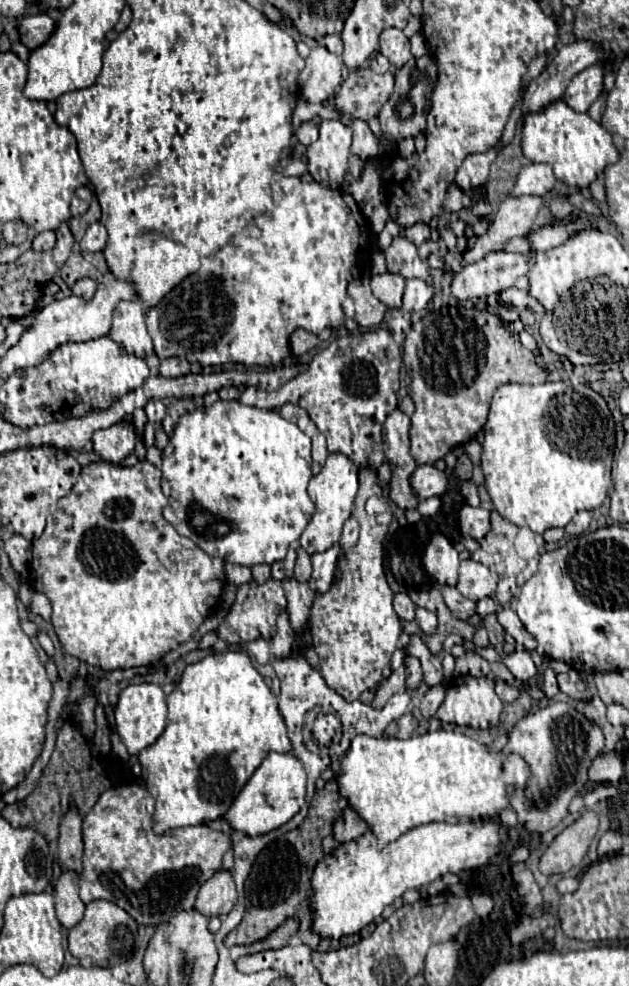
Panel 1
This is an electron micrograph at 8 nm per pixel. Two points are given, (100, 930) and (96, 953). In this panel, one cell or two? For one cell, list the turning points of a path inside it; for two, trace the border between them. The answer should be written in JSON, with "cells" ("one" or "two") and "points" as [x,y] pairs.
{"cells":"one","points":[[100,945]]}

